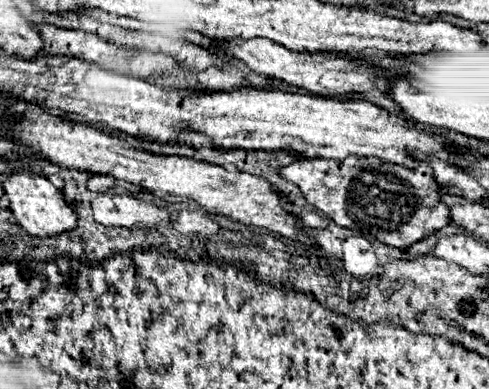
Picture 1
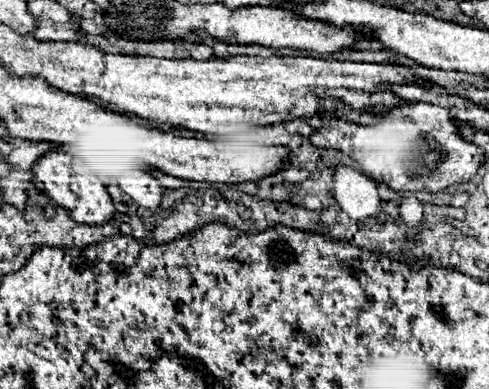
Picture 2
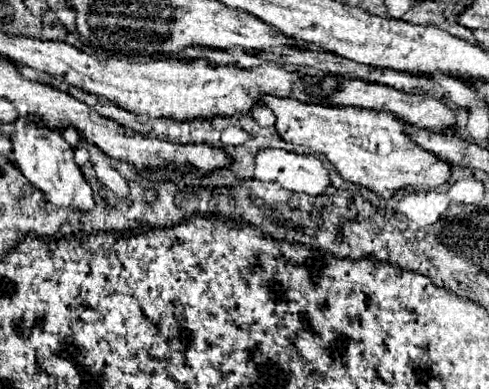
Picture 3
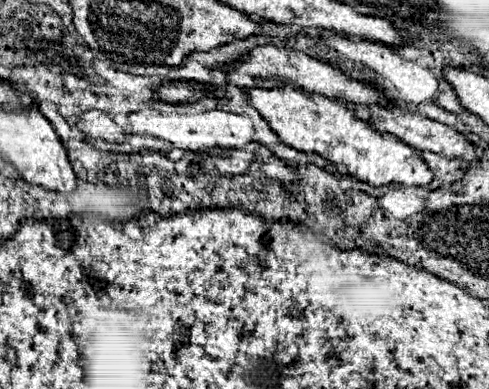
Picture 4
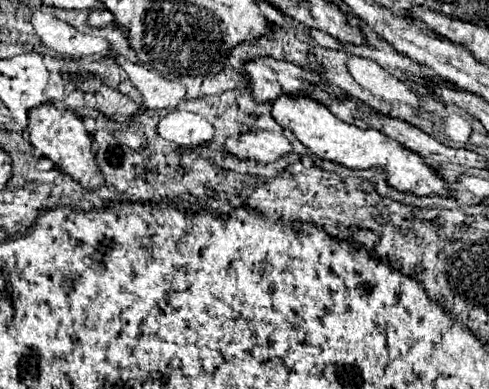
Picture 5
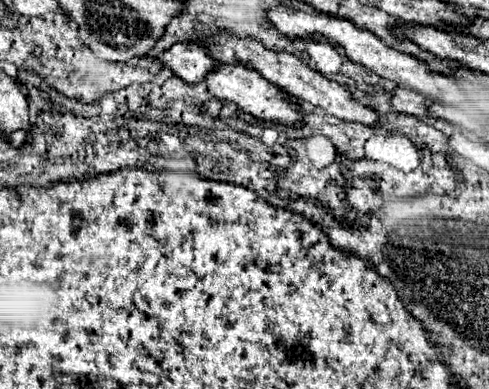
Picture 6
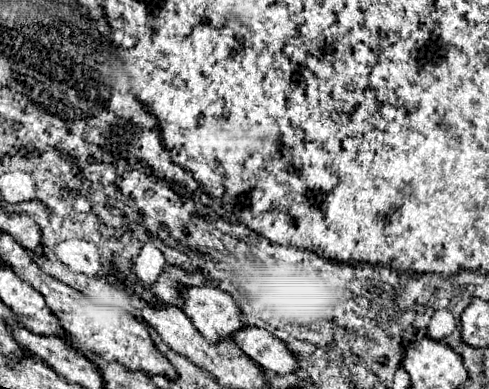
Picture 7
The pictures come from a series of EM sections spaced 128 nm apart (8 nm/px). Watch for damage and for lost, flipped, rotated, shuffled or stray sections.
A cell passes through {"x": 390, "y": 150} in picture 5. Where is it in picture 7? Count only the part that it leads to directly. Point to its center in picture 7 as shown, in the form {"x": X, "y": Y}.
{"x": 215, "y": 312}

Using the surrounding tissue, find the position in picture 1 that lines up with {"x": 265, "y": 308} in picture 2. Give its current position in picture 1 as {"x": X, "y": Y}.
{"x": 212, "y": 343}

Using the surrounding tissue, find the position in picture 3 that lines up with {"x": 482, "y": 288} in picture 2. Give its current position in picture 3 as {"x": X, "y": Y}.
{"x": 451, "y": 304}

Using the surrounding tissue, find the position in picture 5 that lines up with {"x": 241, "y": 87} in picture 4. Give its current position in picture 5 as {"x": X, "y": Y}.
{"x": 285, "y": 110}

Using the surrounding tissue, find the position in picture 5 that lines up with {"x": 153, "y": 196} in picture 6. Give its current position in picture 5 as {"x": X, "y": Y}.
{"x": 205, "y": 215}

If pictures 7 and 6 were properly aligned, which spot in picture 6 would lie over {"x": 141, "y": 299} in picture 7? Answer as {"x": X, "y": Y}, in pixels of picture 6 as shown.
{"x": 293, "y": 66}

